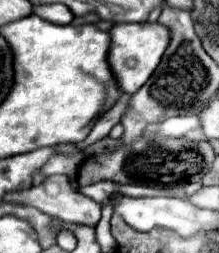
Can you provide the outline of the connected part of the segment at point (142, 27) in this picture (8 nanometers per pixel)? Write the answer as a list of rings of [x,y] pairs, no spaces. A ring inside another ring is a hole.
[[[119,23],[111,27],[111,53],[109,53],[109,65],[115,71],[115,77],[119,81],[119,87],[123,93],[135,93],[143,83],[151,77],[151,73],[157,69],[169,41],[171,33],[161,23]]]

